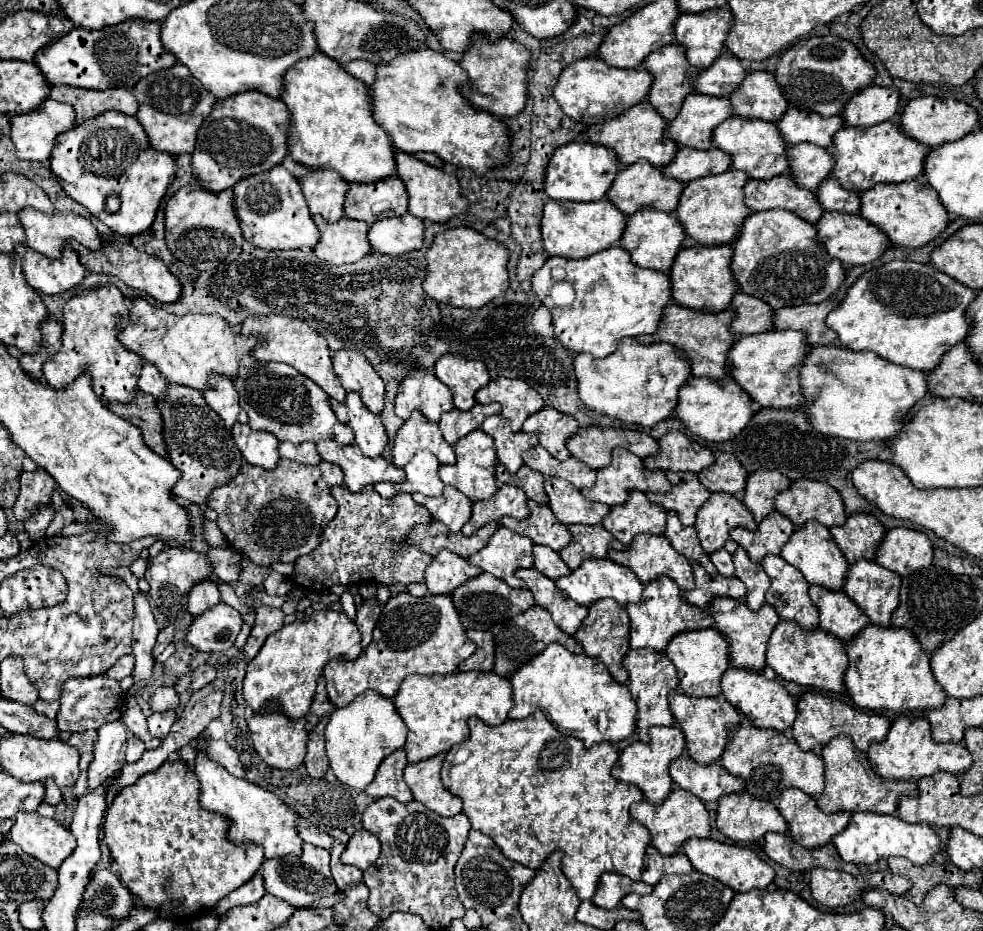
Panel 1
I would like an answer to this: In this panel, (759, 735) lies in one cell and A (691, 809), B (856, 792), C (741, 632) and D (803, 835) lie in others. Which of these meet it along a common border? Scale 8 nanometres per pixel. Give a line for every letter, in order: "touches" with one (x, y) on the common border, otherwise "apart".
A: apart
B: touches (823, 775)
C: apart
D: touches (794, 787)

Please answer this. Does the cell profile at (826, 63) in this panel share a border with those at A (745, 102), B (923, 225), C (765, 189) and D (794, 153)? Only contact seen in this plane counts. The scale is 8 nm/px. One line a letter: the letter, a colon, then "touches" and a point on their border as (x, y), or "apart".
A: touches (781, 89)
B: apart
C: apart
D: apart

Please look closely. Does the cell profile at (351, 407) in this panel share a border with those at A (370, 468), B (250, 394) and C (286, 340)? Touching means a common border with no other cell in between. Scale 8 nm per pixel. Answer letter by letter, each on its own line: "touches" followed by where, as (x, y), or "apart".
A: touches (364, 453)
B: touches (340, 421)
C: touches (337, 400)

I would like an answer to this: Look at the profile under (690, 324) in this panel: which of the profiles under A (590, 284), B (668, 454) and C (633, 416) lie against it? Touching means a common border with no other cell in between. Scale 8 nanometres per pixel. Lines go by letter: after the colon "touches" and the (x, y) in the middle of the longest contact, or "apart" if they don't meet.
A: touches (660, 323)
B: apart
C: touches (673, 345)

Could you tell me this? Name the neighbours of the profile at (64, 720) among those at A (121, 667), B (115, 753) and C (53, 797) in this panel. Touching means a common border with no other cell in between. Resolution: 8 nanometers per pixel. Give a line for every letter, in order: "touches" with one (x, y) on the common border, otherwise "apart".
A: touches (111, 677)
B: touches (107, 722)
C: apart

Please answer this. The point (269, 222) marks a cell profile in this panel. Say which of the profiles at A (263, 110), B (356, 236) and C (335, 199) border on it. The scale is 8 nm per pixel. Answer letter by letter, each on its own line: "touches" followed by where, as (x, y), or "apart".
A: touches (255, 174)
B: touches (319, 231)
C: touches (304, 197)

